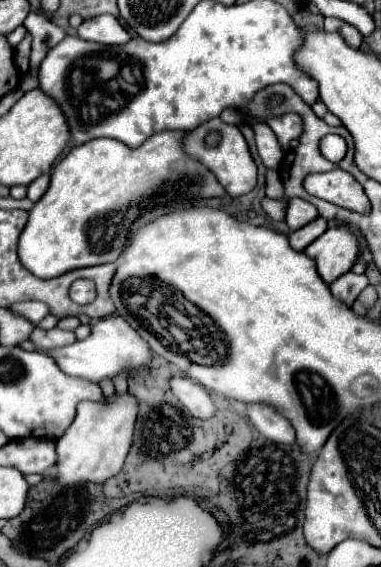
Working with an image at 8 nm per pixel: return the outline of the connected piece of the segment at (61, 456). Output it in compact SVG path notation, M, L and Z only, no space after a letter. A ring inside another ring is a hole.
M114 393L102 401L82 401L76 419L66 429L64 437L56 441L56 479L60 485L76 485L80 481L104 483L116 475L132 445L134 423L138 415L138 399L130 393Z

